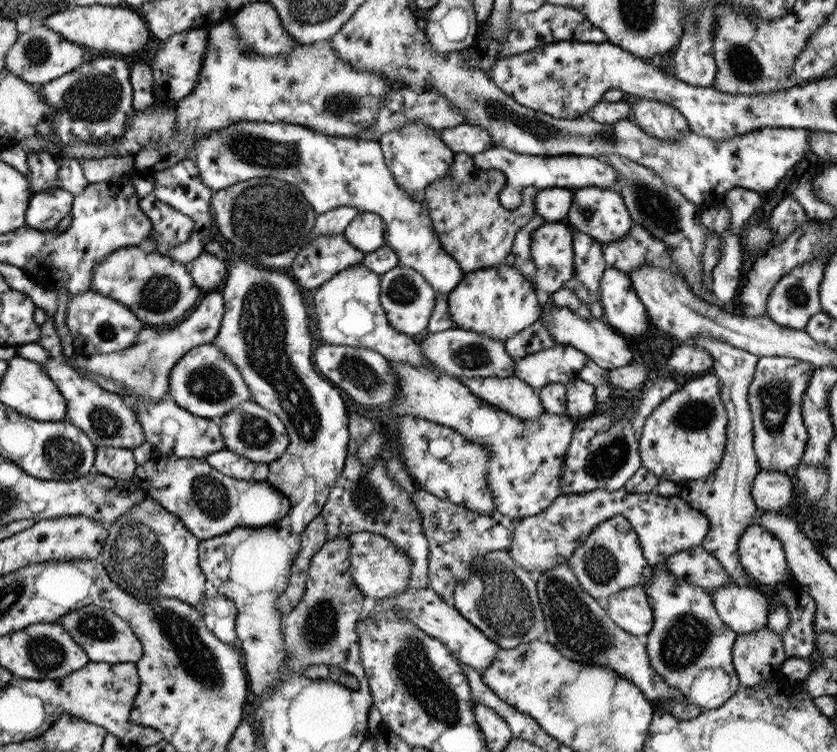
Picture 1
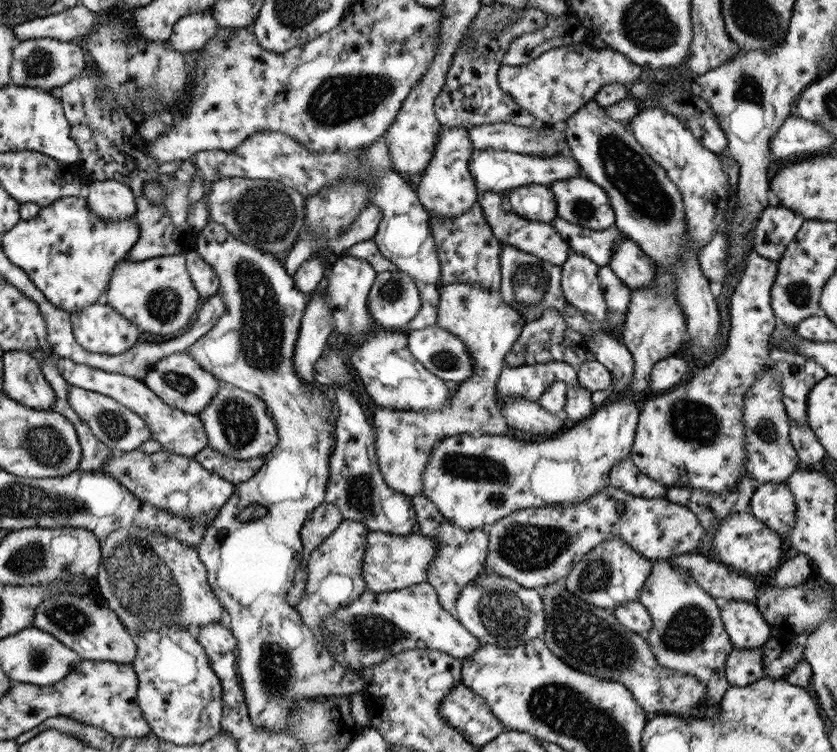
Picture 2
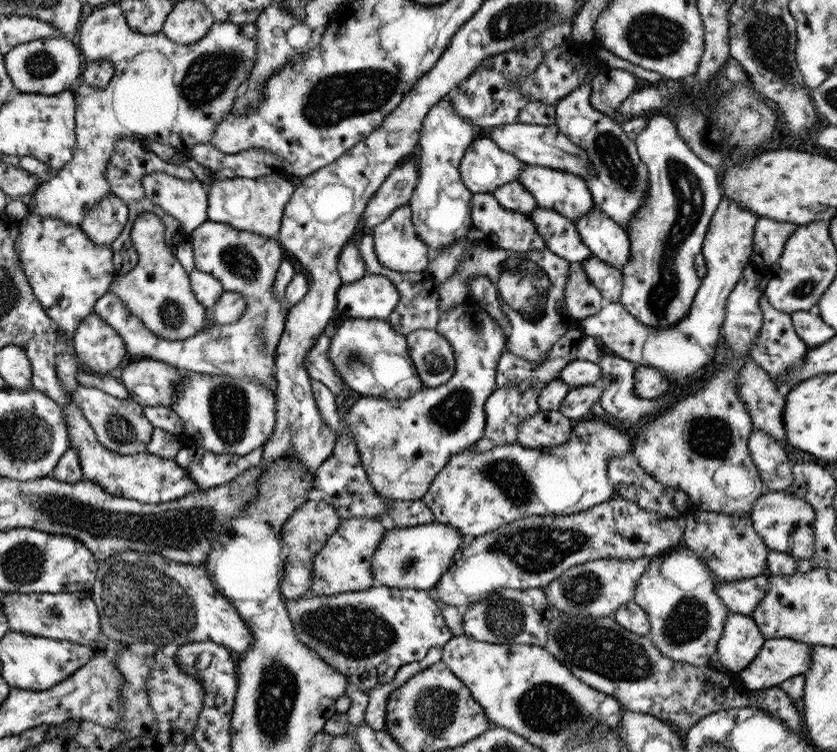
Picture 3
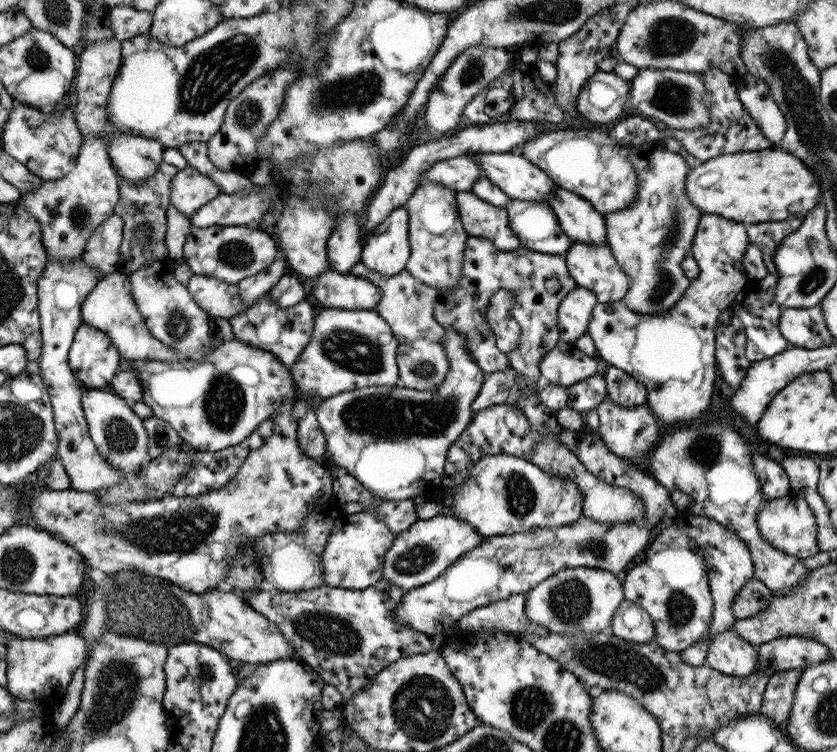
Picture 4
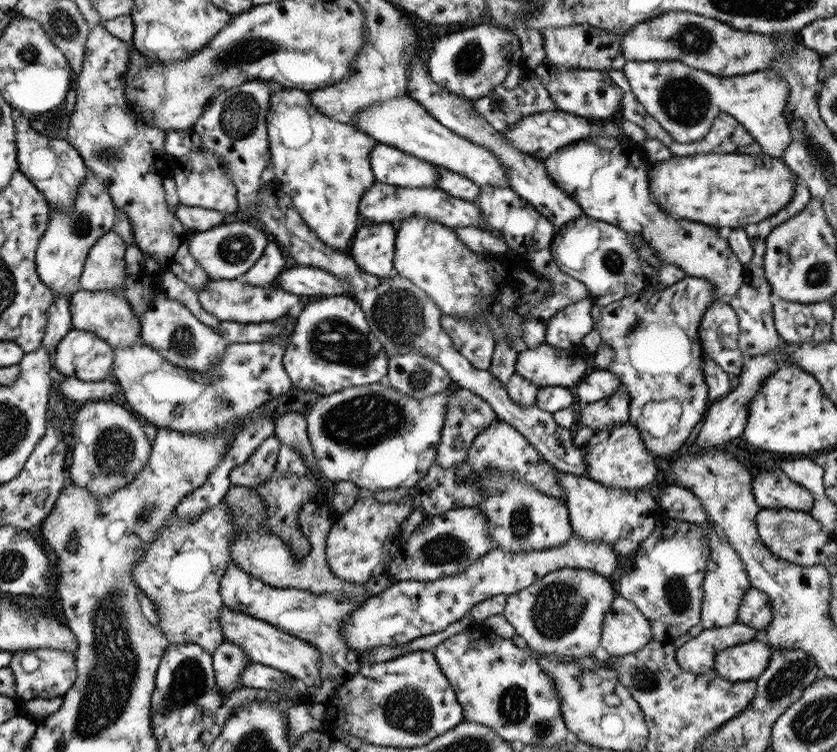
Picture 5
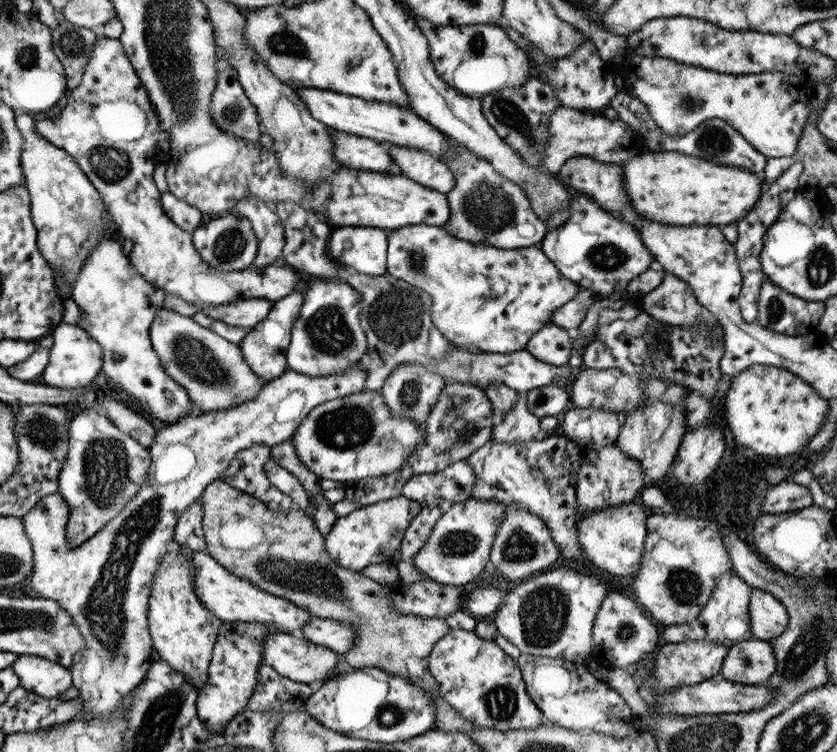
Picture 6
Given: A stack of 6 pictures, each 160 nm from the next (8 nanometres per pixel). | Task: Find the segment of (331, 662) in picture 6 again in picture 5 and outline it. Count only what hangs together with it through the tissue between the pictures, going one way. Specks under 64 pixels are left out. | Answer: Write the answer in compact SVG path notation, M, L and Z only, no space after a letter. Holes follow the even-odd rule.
M225 607L219 611L219 628L223 640L236 644L249 657L250 662L276 668L279 672L300 680L305 687L317 688L321 684L320 654L312 644L286 634L253 616Z

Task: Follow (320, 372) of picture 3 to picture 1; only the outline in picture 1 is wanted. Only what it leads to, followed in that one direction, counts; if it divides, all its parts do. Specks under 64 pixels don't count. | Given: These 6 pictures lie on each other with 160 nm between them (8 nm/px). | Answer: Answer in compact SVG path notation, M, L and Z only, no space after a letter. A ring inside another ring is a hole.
M359 414L347 415L349 440L346 457L340 476L330 488L320 515L326 520L326 540L343 533L367 530L389 539L409 559L409 580L407 590L429 588L430 568L427 562L428 542L423 536L420 514L410 501L410 496L386 471L386 457L377 457L370 465L361 466L356 455L358 444L364 436L373 432L373 423Z

